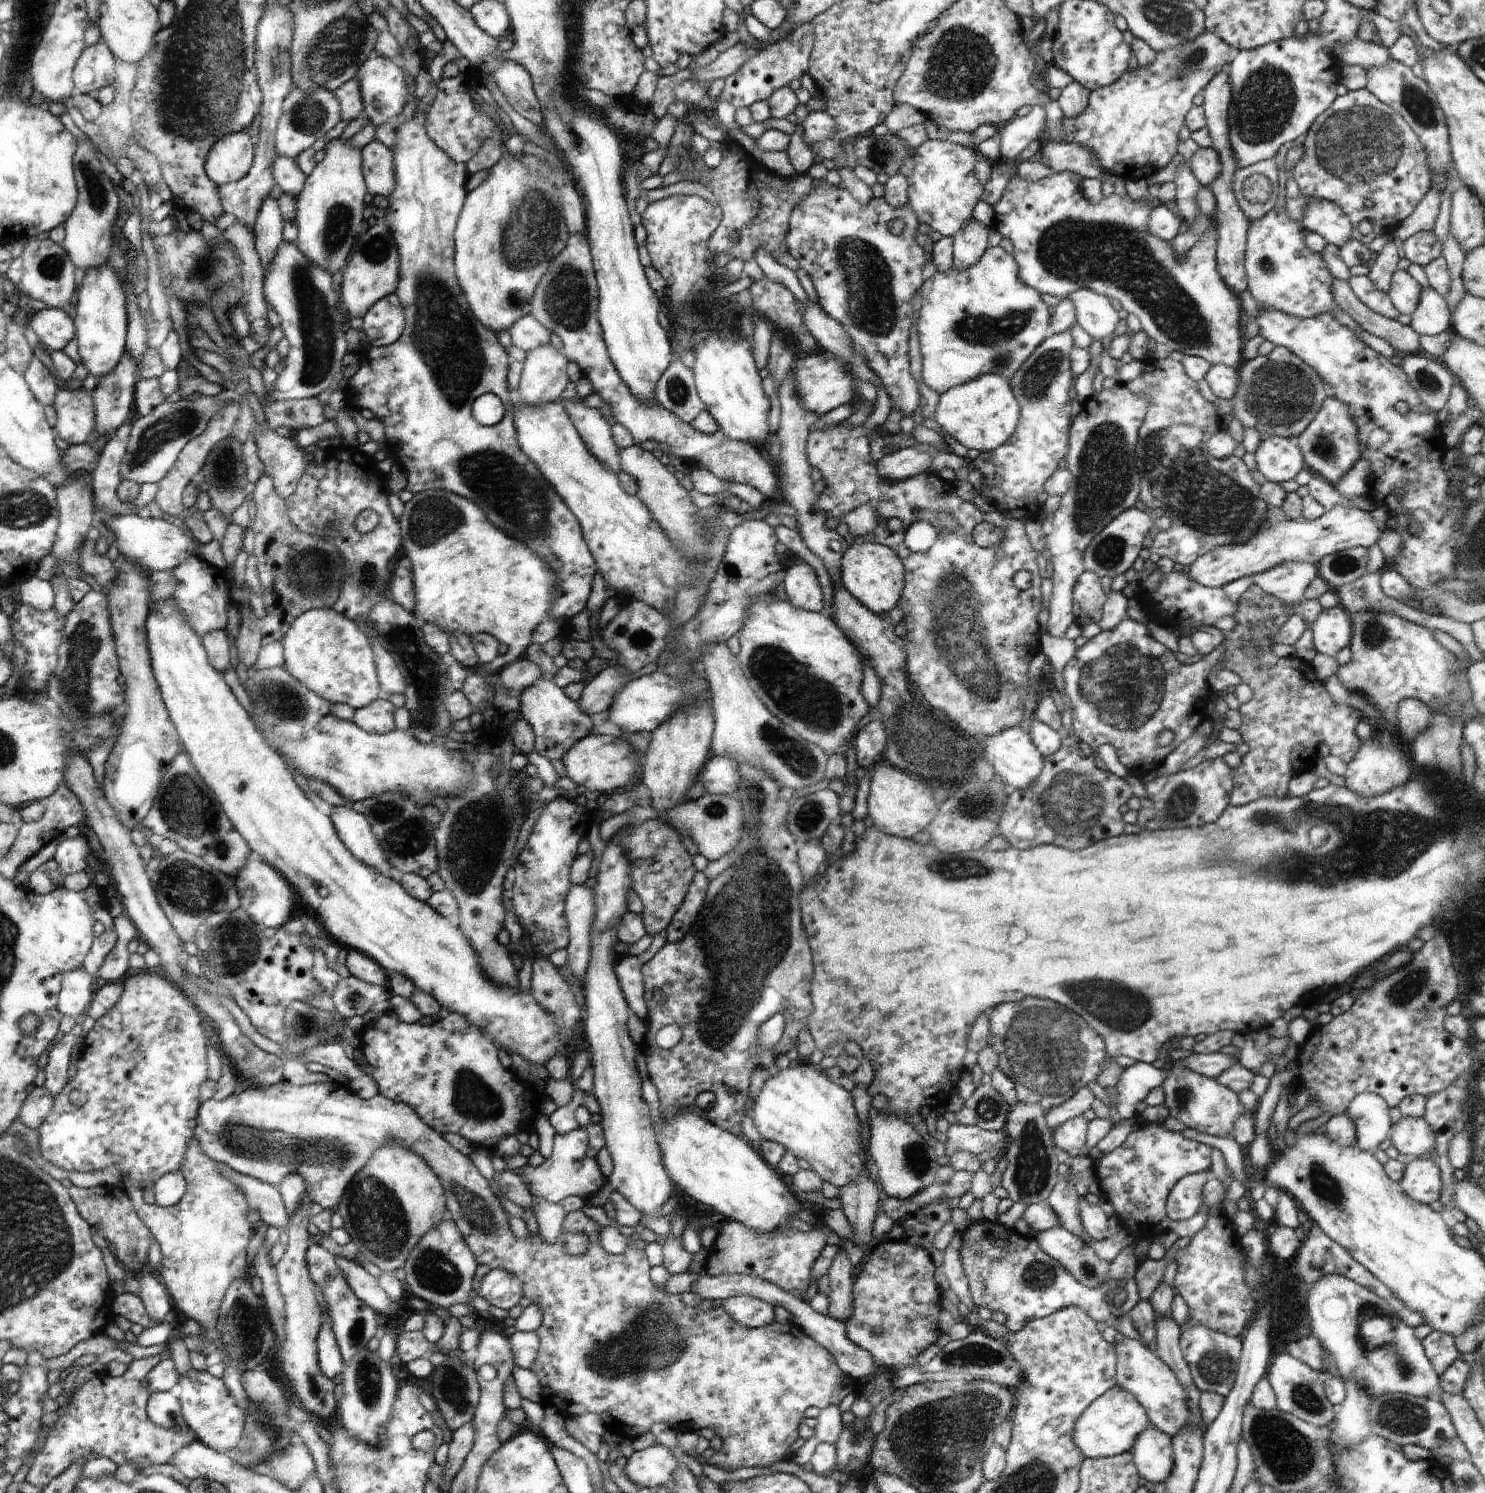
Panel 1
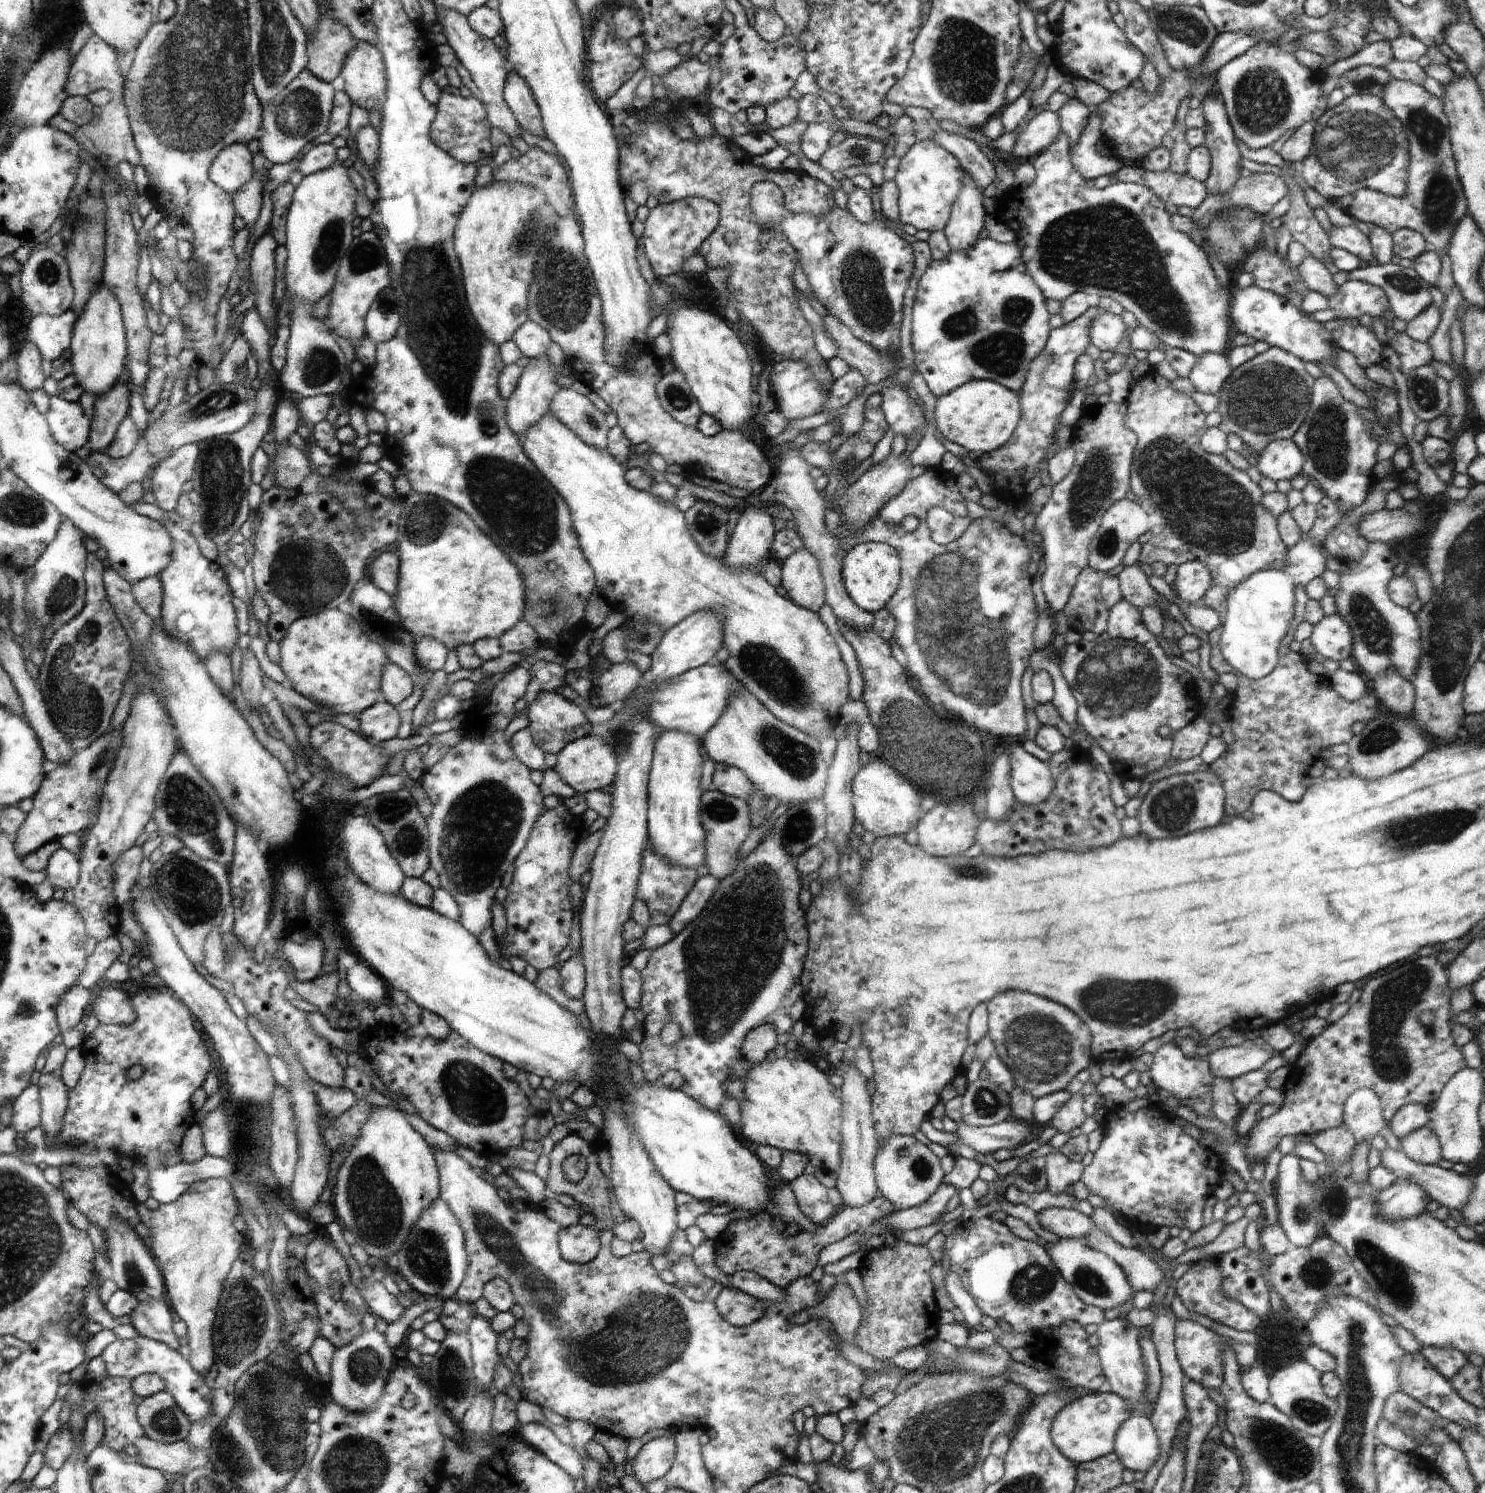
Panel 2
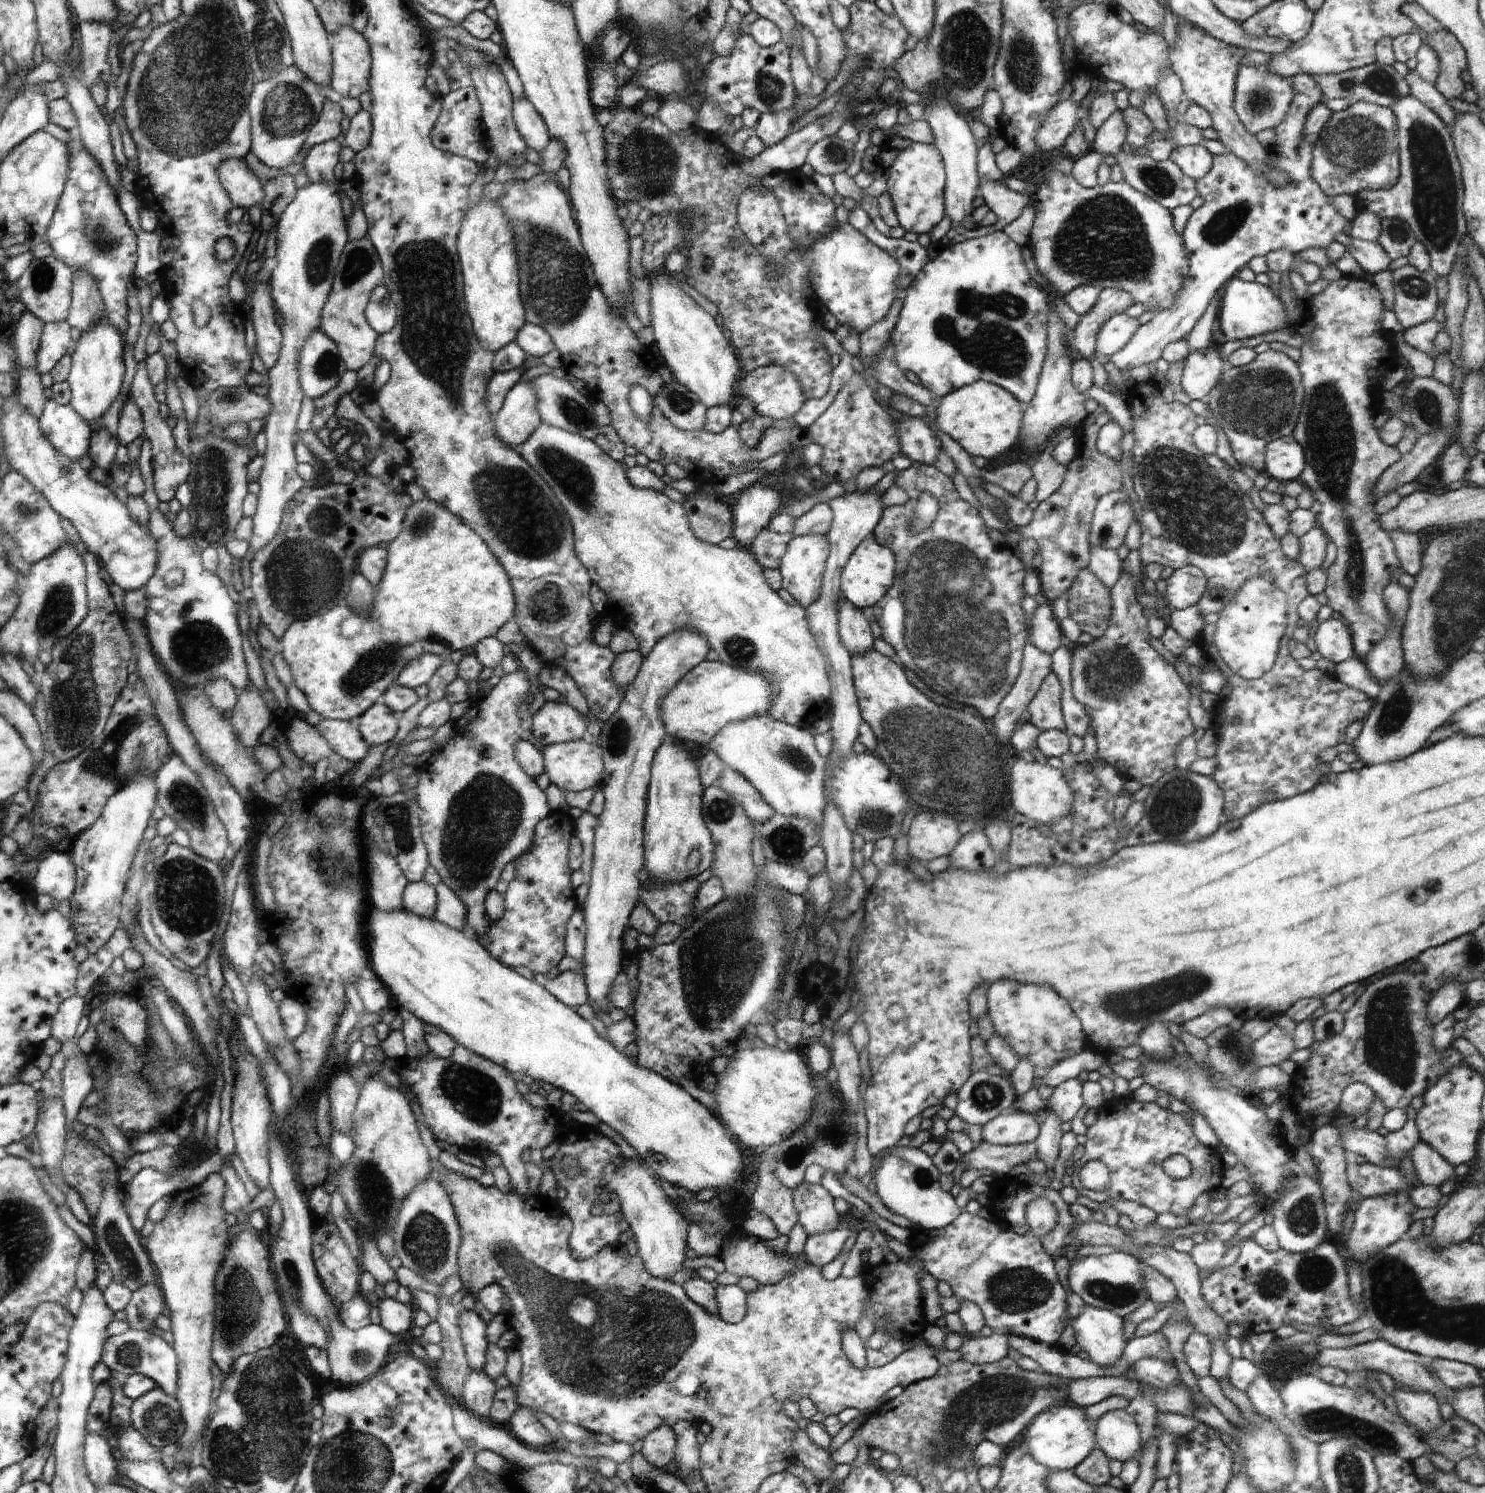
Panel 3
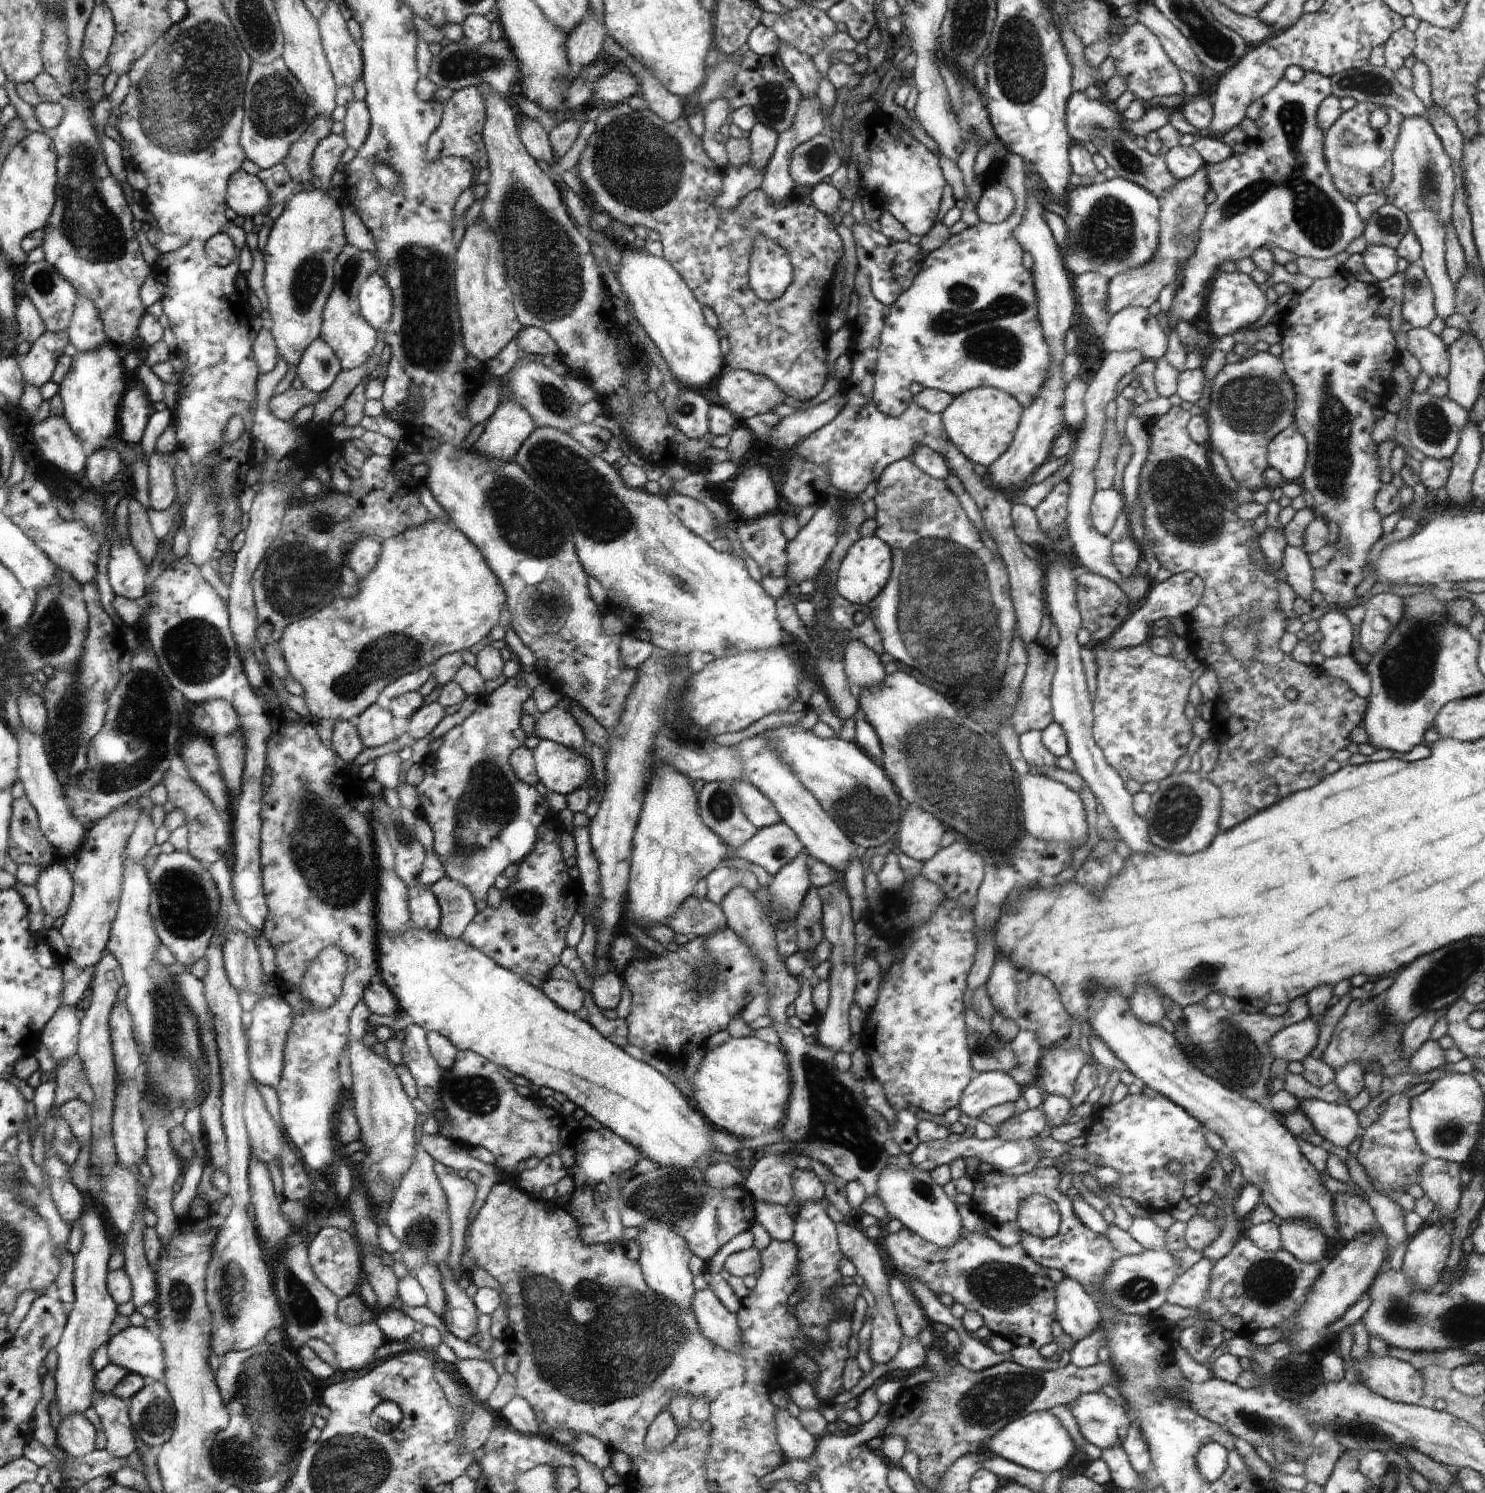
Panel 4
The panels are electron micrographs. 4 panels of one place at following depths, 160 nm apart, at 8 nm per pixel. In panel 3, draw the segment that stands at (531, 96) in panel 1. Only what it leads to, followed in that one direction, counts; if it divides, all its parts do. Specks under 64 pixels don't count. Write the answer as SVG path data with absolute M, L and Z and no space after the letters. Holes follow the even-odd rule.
M526 97L514 101L513 113L520 134L540 154L552 139L545 120Z

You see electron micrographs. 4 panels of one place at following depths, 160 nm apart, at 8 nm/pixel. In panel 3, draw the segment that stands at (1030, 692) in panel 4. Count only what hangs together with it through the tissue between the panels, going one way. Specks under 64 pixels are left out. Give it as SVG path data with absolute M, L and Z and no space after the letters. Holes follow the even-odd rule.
M1050 673L1041 682L1037 693L1027 706L1025 720L1036 725L1040 732L1048 729L1066 730L1061 709L1062 688L1055 673Z

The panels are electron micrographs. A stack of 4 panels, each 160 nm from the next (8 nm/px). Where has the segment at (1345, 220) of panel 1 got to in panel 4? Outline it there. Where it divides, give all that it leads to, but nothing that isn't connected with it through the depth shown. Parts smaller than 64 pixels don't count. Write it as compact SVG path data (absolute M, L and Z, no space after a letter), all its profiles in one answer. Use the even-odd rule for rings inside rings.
M1369 244L1361 255L1366 270L1377 281L1386 280L1397 272L1396 262L1399 256L1392 247Z

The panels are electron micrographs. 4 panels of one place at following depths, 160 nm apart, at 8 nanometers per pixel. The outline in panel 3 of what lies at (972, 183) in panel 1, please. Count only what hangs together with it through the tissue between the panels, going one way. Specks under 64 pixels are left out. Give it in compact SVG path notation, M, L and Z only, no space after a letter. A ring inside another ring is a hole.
M899 143L900 154L888 168L887 193L897 212L899 226L916 234L929 234L945 215L945 166L933 144Z

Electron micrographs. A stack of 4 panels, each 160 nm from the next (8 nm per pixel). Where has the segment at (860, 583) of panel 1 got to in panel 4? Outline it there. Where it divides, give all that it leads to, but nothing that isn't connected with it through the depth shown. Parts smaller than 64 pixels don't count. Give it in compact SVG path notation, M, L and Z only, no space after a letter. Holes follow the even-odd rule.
M878 537L858 539L844 555L835 576L835 590L848 602L866 605L881 593L891 573L890 547Z

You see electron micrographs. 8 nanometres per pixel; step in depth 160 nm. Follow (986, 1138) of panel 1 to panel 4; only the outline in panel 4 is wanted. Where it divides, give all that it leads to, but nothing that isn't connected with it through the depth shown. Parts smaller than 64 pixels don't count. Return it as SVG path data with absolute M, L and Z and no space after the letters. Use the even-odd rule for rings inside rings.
M1041 1108L1027 1109L1019 1116L1010 1117L995 1128L997 1136L1002 1141L1031 1140L1038 1136L1048 1126L1045 1114Z

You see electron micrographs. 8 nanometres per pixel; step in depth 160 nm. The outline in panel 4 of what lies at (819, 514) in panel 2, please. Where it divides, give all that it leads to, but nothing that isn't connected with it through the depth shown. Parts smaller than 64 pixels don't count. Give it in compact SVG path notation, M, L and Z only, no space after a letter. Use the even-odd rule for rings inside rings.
M849 640L843 646L843 661L846 676L856 698L862 689L880 684L886 676L880 656L866 648L862 641Z

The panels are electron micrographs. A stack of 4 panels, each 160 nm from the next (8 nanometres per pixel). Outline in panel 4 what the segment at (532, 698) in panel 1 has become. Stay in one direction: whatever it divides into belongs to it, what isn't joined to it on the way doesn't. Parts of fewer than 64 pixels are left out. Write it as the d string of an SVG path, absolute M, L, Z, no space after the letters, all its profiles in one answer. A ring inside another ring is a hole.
M555 705L542 713L535 724L534 732L540 739L561 743L575 751L588 751L584 746L587 738L583 728L574 715L562 705Z

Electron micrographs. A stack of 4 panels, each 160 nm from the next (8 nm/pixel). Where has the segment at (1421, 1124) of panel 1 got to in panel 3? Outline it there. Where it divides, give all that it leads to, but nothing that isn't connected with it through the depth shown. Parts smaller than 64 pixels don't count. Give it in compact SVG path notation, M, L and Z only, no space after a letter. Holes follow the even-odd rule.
M1418 1141L1414 1148L1411 1148L1410 1156L1415 1174L1422 1185L1439 1188L1449 1178L1456 1177L1454 1166L1427 1142Z

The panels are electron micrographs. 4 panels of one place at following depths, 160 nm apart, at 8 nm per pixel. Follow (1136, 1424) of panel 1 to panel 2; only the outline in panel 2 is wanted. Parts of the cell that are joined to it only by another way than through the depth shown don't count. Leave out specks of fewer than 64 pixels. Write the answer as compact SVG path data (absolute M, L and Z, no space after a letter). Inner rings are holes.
M1108 1390L1088 1393L1059 1411L1054 1419L1051 1435L1058 1450L1079 1465L1114 1453L1116 1433L1122 1423L1131 1416L1131 1411L1120 1395Z

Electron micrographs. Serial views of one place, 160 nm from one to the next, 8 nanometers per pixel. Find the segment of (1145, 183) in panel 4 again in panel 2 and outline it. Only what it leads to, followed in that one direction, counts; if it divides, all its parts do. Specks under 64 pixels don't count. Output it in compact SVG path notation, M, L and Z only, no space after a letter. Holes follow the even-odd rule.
M1046 108L1038 112L1017 135L1012 154L1021 161L1041 153L1054 142L1062 131L1057 113ZM1170 169L1163 173L1146 171L1144 182L1160 200L1176 206L1200 206L1208 196L1205 183L1194 180L1190 175L1177 175Z

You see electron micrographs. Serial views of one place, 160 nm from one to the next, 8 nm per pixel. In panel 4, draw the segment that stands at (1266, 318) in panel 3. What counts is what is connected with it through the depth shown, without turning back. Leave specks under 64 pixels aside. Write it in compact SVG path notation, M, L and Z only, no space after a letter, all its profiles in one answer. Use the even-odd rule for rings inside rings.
M1220 272L1210 284L1206 306L1211 335L1213 338L1218 338L1225 334L1231 335L1234 332L1248 330L1250 326L1254 326L1266 312L1267 298L1265 292L1247 274Z

